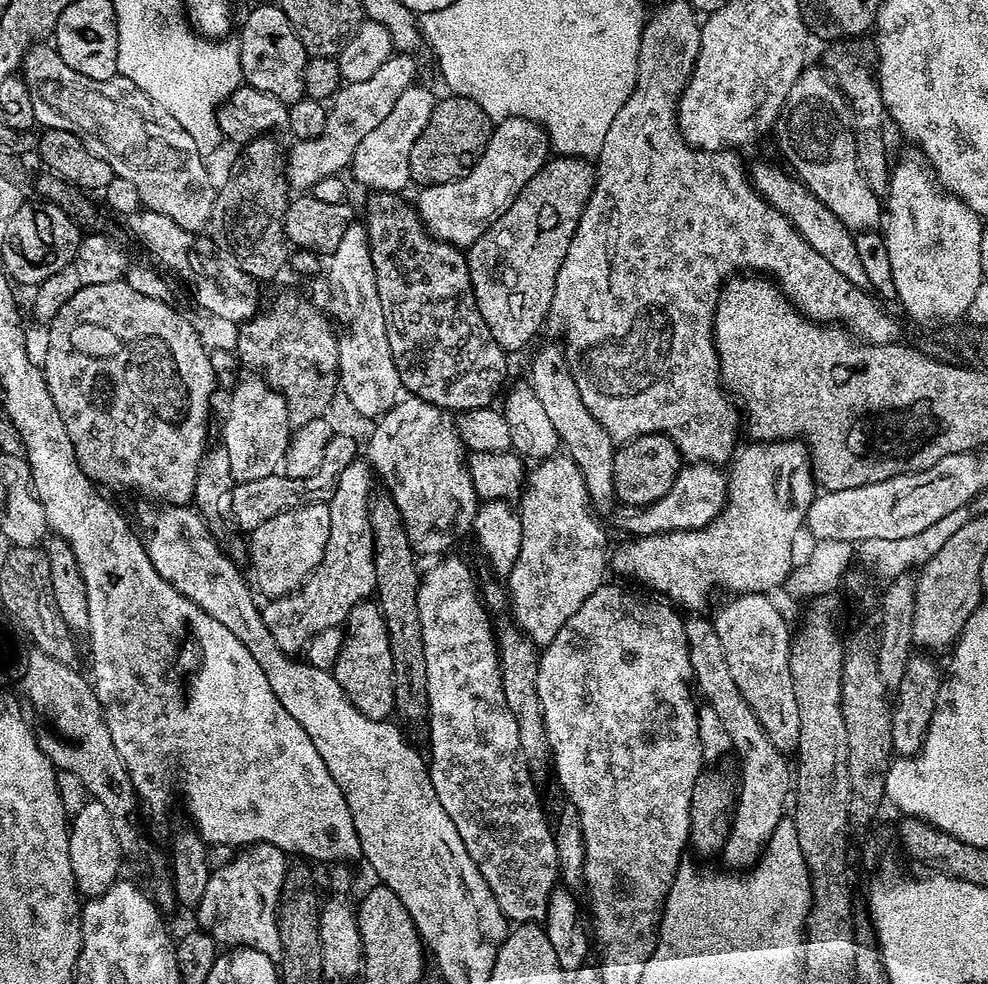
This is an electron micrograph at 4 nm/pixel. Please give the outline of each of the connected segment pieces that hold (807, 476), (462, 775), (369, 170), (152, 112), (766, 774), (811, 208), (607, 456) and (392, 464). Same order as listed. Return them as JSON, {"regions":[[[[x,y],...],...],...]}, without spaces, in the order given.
{"regions":[[[[774,440],[771,442],[752,442],[749,443],[749,448],[735,453],[734,459],[731,461],[730,469],[727,473],[726,479],[728,482],[728,499],[724,502],[723,510],[716,515],[713,520],[702,528],[691,528],[687,532],[659,532],[653,536],[637,536],[635,538],[625,539],[625,544],[620,544],[616,549],[611,549],[610,552],[610,568],[617,572],[620,576],[629,576],[632,580],[637,580],[640,584],[645,584],[648,588],[653,588],[656,592],[661,592],[664,596],[669,596],[673,600],[673,605],[681,604],[684,608],[692,608],[688,610],[700,610],[700,607],[708,600],[708,591],[711,588],[725,588],[728,594],[741,593],[771,593],[771,588],[776,588],[785,583],[788,578],[788,573],[794,567],[792,561],[792,547],[796,544],[796,535],[799,534],[800,528],[805,525],[806,517],[808,515],[808,507],[812,505],[814,499],[814,477],[812,475],[812,465],[807,447],[799,440]]],[[[449,555],[449,556],[448,556],[448,557],[447,557],[447,558],[444,558],[444,559],[448,559],[448,558],[449,558],[449,560],[444,560],[444,559],[441,559],[441,560],[440,560],[440,561],[439,561],[439,562],[436,562],[436,563],[440,563],[440,562],[441,562],[441,564],[436,564],[436,565],[434,565],[434,566],[433,566],[433,568],[432,568],[432,569],[430,569],[430,570],[429,570],[429,572],[427,572],[427,571],[425,571],[425,572],[424,572],[424,573],[423,573],[423,575],[421,575],[421,578],[420,578],[420,589],[419,589],[419,590],[418,590],[418,622],[419,622],[419,623],[420,623],[420,629],[421,629],[421,630],[422,630],[422,642],[423,642],[423,643],[424,643],[424,653],[425,653],[425,654],[426,654],[426,694],[427,694],[427,695],[428,695],[428,714],[427,714],[427,717],[426,717],[426,725],[427,725],[427,724],[428,724],[428,744],[429,744],[429,746],[430,746],[430,747],[432,747],[432,760],[431,760],[431,756],[430,756],[430,763],[429,763],[429,764],[428,764],[428,777],[429,777],[429,778],[430,778],[430,782],[431,782],[431,783],[432,783],[432,785],[433,785],[433,786],[434,786],[434,794],[438,794],[438,802],[442,802],[442,810],[446,810],[446,814],[450,814],[450,822],[454,822],[454,826],[458,826],[458,834],[459,834],[459,835],[460,835],[460,837],[461,837],[461,838],[462,838],[462,842],[463,842],[463,843],[464,843],[464,845],[465,845],[465,846],[466,846],[466,850],[467,850],[467,851],[468,851],[468,853],[469,853],[469,854],[470,854],[470,858],[474,858],[474,862],[475,862],[475,863],[476,863],[476,865],[477,865],[477,866],[478,866],[478,870],[479,870],[479,871],[480,871],[480,873],[481,873],[481,874],[482,874],[482,878],[483,878],[483,879],[484,879],[484,881],[485,881],[485,882],[486,882],[486,886],[488,886],[488,887],[489,887],[489,888],[490,888],[490,890],[491,890],[491,891],[492,891],[492,893],[493,893],[493,894],[494,894],[494,898],[495,898],[495,899],[496,899],[496,901],[497,901],[497,902],[498,902],[498,906],[499,906],[499,907],[500,907],[500,909],[501,909],[501,910],[502,910],[502,914],[503,914],[503,915],[504,915],[504,916],[505,916],[505,917],[506,917],[506,918],[507,918],[507,920],[508,920],[508,921],[509,921],[509,922],[515,922],[515,923],[516,923],[516,924],[517,924],[517,925],[535,925],[535,924],[536,924],[536,923],[537,923],[537,922],[540,922],[540,921],[543,921],[543,918],[544,918],[544,915],[545,915],[545,914],[546,914],[546,910],[547,910],[547,909],[548,909],[548,899],[549,899],[549,898],[550,898],[550,894],[551,894],[551,893],[552,893],[552,889],[553,889],[553,888],[555,888],[555,887],[557,887],[557,884],[558,884],[558,869],[559,869],[559,866],[560,866],[560,863],[559,863],[559,862],[558,862],[558,854],[557,854],[557,853],[556,853],[556,847],[555,847],[555,846],[554,846],[554,840],[553,840],[553,838],[552,838],[552,833],[553,833],[553,831],[552,831],[552,830],[551,830],[551,829],[550,829],[550,822],[549,822],[549,820],[548,820],[548,822],[547,822],[547,820],[546,820],[546,819],[545,819],[545,818],[544,818],[544,808],[543,808],[543,806],[542,806],[542,805],[540,805],[540,800],[539,800],[539,798],[538,798],[538,797],[536,797],[536,788],[535,788],[535,786],[534,786],[534,785],[532,785],[532,780],[533,780],[533,777],[532,777],[532,776],[531,776],[531,775],[530,775],[530,773],[529,773],[529,771],[528,771],[528,769],[527,769],[527,767],[526,767],[526,765],[525,765],[525,762],[524,762],[524,758],[523,758],[523,756],[521,756],[521,754],[520,754],[520,739],[519,739],[519,738],[518,738],[518,722],[514,722],[514,714],[513,714],[513,713],[512,713],[512,711],[511,711],[511,710],[510,710],[510,706],[506,706],[506,694],[504,694],[504,693],[503,693],[503,692],[502,692],[502,678],[501,678],[501,677],[500,677],[500,653],[499,653],[499,652],[497,652],[497,651],[496,651],[496,634],[495,634],[495,631],[494,631],[494,624],[491,624],[491,622],[490,622],[490,621],[488,621],[488,619],[490,619],[490,616],[489,616],[489,613],[488,613],[488,612],[487,612],[487,611],[486,611],[486,609],[485,609],[485,607],[484,607],[484,602],[483,602],[483,599],[482,599],[482,596],[481,596],[481,593],[480,593],[480,592],[479,592],[479,591],[478,591],[478,584],[477,584],[477,588],[476,588],[476,580],[475,580],[475,578],[474,578],[474,577],[472,577],[472,572],[471,572],[471,570],[470,570],[470,569],[468,569],[468,564],[467,564],[467,562],[466,562],[466,561],[464,561],[464,560],[459,560],[459,558],[458,558],[458,557],[456,557],[456,556],[452,556],[452,557],[451,557],[451,556],[452,556],[452,555]]],[[[413,82],[394,104],[394,110],[386,116],[385,121],[374,126],[362,142],[358,142],[358,150],[354,150],[350,173],[365,190],[378,192],[403,193],[403,188],[410,184],[410,150],[414,150],[414,142],[418,142],[418,134],[426,130],[426,122],[436,109],[438,96],[428,88],[423,88],[420,82]]],[[[36,42],[29,47],[22,61],[22,70],[39,127],[60,129],[76,135],[85,144],[86,150],[92,151],[110,166],[114,176],[134,182],[141,205],[147,211],[166,214],[166,218],[172,219],[187,232],[200,234],[203,228],[205,231],[209,227],[217,189],[214,184],[212,188],[208,168],[204,165],[205,157],[198,150],[194,138],[182,130],[182,124],[166,116],[134,82],[119,74],[110,79],[87,78],[78,74],[63,62],[56,48],[46,42]]],[[[692,614],[689,616],[692,617],[687,617],[687,619],[684,620],[684,633],[686,634],[686,642],[688,643],[688,653],[690,654],[690,670],[692,671],[695,691],[699,693],[699,695],[701,692],[701,694],[704,695],[704,699],[702,699],[703,703],[711,707],[714,710],[714,713],[718,714],[719,721],[722,722],[722,726],[726,728],[727,733],[730,734],[730,738],[732,739],[732,752],[734,753],[734,756],[737,756],[737,758],[740,759],[740,784],[738,780],[738,795],[735,797],[734,800],[735,807],[737,809],[739,807],[780,808],[783,806],[784,803],[787,802],[787,800],[790,800],[790,797],[793,795],[794,792],[794,772],[793,769],[790,767],[790,762],[788,766],[787,760],[789,759],[785,756],[785,753],[778,751],[778,749],[775,749],[774,745],[770,743],[770,739],[767,738],[766,732],[762,730],[762,726],[759,725],[758,720],[754,716],[754,711],[750,708],[750,706],[747,705],[745,698],[743,698],[742,694],[739,693],[738,686],[734,684],[734,679],[731,678],[729,667],[726,664],[726,656],[724,656],[722,645],[718,640],[718,634],[715,633],[715,626],[713,624],[713,621],[708,618],[706,618],[706,620],[703,620],[703,618],[700,617],[700,614]]],[[[758,162],[749,167],[749,179],[757,192],[768,204],[778,209],[798,230],[814,250],[826,258],[834,270],[857,286],[863,292],[870,292],[870,278],[859,259],[855,235],[845,224],[793,175],[786,176],[778,167],[766,162]]],[[[559,343],[546,345],[533,358],[530,385],[539,402],[542,402],[547,417],[553,422],[563,451],[578,466],[588,491],[589,501],[593,505],[613,503],[614,458],[617,445],[610,438],[610,434],[606,434],[598,418],[594,418],[590,410],[586,410],[586,402],[582,402],[582,394],[578,394],[578,386],[568,369],[568,359],[564,357],[564,349]]],[[[408,394],[397,400],[387,413],[375,421],[374,426],[376,429],[368,440],[368,460],[372,463],[373,470],[384,479],[384,484],[388,487],[385,488],[387,495],[392,497],[403,517],[408,541],[421,557],[439,557],[447,553],[447,548],[456,536],[456,528],[466,534],[472,532],[478,507],[478,497],[465,463],[466,449],[460,441],[460,433],[456,430],[453,417],[430,402]]]]}

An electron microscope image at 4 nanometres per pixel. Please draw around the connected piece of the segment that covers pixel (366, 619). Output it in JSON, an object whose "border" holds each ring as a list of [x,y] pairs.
{"border":[[[365,602],[354,606],[354,610],[348,616],[347,627],[352,627],[346,632],[346,639],[343,646],[340,647],[340,653],[336,659],[334,675],[338,686],[346,694],[350,701],[359,712],[366,714],[366,718],[371,720],[386,720],[393,715],[396,707],[394,698],[394,658],[390,654],[390,642],[388,641],[388,631],[383,614],[380,613],[379,603]]]}

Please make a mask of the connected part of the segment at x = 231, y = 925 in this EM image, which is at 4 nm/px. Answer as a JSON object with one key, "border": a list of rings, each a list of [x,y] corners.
{"border":[[[265,843],[245,847],[241,852],[244,852],[241,856],[213,871],[194,916],[200,919],[199,927],[211,935],[217,945],[243,946],[266,956],[279,957],[276,909],[280,907],[280,894],[286,887],[289,857],[278,846]]]}

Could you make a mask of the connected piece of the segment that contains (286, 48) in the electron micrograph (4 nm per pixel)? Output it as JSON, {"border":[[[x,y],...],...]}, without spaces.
{"border":[[[279,3],[260,4],[248,12],[244,25],[238,35],[240,61],[244,71],[244,84],[266,94],[274,94],[283,104],[291,106],[305,95],[304,71],[309,62],[309,55],[302,46],[290,18],[280,8]]]}

